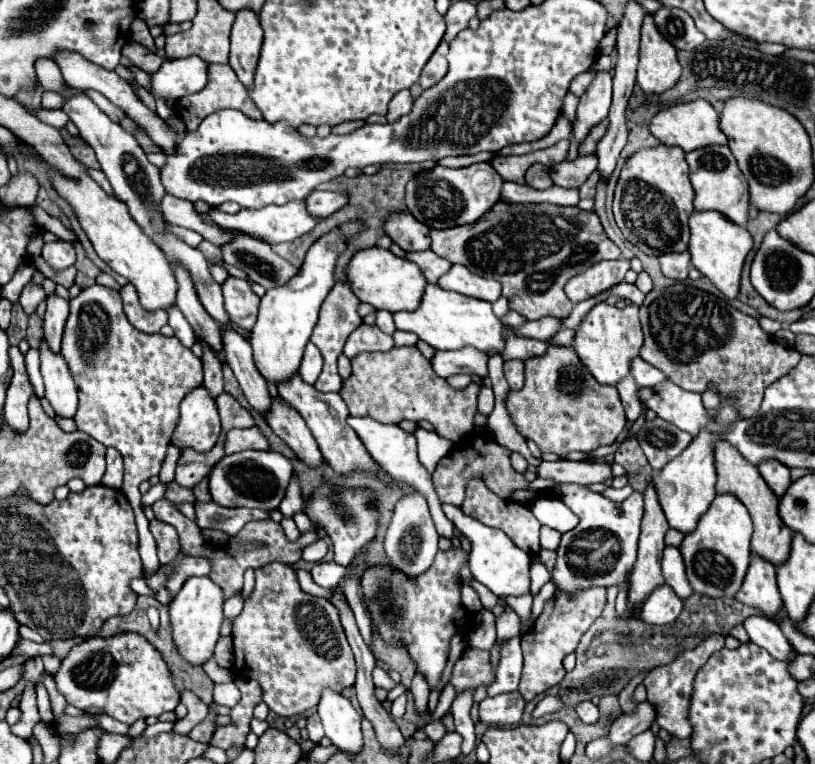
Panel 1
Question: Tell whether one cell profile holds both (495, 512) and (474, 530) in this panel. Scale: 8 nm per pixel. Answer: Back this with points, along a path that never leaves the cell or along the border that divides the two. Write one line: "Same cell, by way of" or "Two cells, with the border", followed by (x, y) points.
Two cells, with the border (461, 508), (467, 516), (473, 517), (476, 521), (501, 529), (504, 533), (507, 533), (508, 537), (520, 549), (523, 549), (531, 556)

